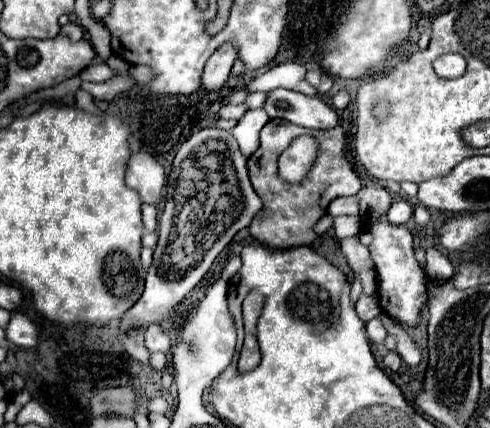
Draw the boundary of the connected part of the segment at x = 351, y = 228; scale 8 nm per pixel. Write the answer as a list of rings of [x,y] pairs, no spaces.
[[[338,216],[334,218],[334,232],[336,238],[346,238],[346,236],[354,236],[360,228],[360,216]]]

